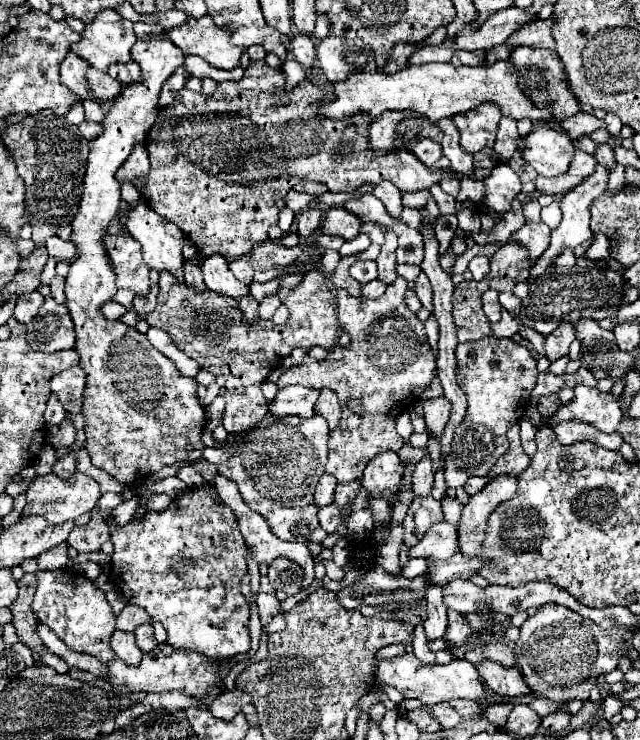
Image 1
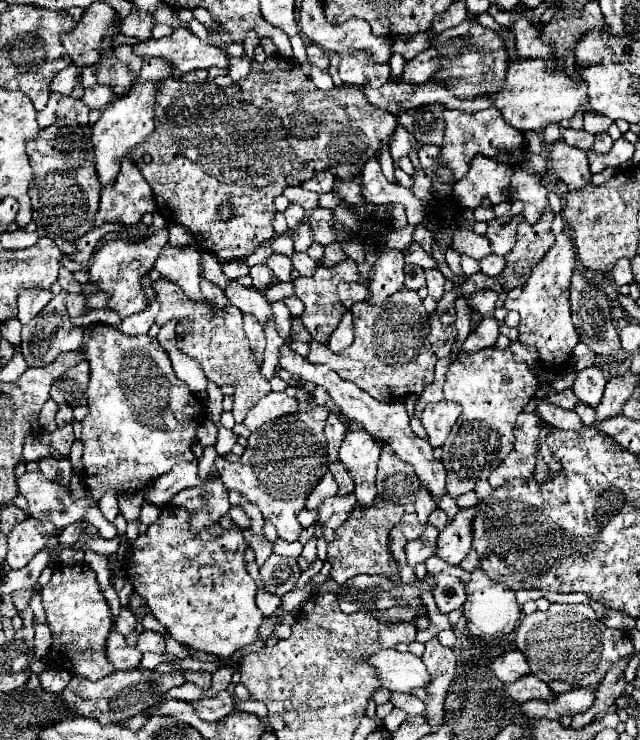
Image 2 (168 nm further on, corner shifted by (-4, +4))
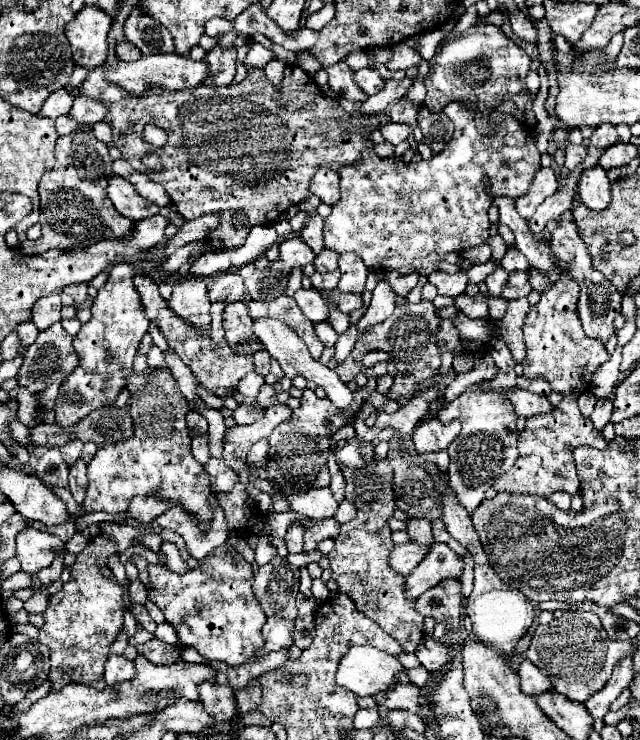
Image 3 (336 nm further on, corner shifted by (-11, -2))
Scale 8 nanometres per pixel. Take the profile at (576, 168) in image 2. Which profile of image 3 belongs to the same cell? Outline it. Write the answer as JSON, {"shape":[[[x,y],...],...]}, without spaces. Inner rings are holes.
{"shape":[[[602,166],[584,170],[578,184],[580,202],[592,210],[604,210],[610,204],[610,180]]]}

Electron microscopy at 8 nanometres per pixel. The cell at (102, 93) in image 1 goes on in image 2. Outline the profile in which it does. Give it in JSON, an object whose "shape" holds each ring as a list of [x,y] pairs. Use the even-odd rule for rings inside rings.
{"shape":[[[95,84],[93,88],[87,88],[85,94],[83,94],[83,102],[89,106],[89,108],[99,108],[103,110],[109,102],[113,102],[115,98],[115,92],[111,86],[107,84]]]}

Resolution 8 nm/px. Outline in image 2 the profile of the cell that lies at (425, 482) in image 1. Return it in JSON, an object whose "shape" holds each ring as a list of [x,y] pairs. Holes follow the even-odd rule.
{"shape":[[[419,486],[419,492],[417,492],[417,498],[415,498],[415,512],[417,512],[417,518],[419,522],[427,522],[427,516],[437,508],[431,492],[425,488],[425,486]]]}

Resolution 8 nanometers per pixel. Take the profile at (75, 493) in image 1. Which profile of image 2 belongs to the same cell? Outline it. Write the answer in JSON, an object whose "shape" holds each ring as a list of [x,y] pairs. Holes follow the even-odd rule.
{"shape":[[[27,472],[17,480],[19,494],[29,502],[29,516],[49,520],[57,528],[65,528],[71,522],[83,520],[89,508],[97,506],[89,490],[81,498],[75,498],[67,486],[47,480],[41,472]]]}

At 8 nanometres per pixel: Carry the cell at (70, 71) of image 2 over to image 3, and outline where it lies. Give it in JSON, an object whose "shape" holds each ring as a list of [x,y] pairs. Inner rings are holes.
{"shape":[[[60,88],[60,90],[52,92],[52,94],[46,98],[46,102],[44,102],[44,106],[40,108],[38,116],[56,120],[58,116],[68,114],[68,108],[72,106],[72,100],[74,100],[74,96],[72,96],[66,88]]]}

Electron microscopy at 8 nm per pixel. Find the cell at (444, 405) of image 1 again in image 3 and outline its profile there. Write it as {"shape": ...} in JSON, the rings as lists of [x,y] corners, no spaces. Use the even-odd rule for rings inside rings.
{"shape":[[[434,418],[430,422],[424,422],[424,424],[414,428],[416,452],[426,454],[426,452],[446,450],[450,446],[450,442],[458,436],[458,432],[460,432],[458,420],[454,420],[452,424],[440,424],[438,418]]]}

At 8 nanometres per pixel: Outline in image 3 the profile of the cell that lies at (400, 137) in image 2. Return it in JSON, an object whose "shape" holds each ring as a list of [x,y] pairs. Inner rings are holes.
{"shape":[[[388,122],[384,124],[382,128],[382,136],[386,142],[392,142],[392,144],[398,144],[402,140],[408,138],[408,132],[410,132],[410,126],[404,126],[404,124],[394,124],[394,122]]]}

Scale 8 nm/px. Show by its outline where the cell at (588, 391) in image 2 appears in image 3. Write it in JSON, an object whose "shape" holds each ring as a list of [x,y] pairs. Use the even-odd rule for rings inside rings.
{"shape":[[[598,400],[594,406],[594,412],[590,414],[590,420],[596,426],[596,430],[602,432],[604,426],[610,422],[610,416],[612,416],[612,402],[610,400]]]}

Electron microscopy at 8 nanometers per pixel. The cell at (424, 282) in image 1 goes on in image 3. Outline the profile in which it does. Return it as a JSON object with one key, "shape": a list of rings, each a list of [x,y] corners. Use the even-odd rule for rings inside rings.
{"shape":[[[432,272],[432,274],[428,276],[428,282],[438,288],[438,294],[456,298],[456,296],[464,294],[464,290],[466,290],[466,286],[468,286],[468,276],[462,274],[462,272],[456,272],[456,274]]]}

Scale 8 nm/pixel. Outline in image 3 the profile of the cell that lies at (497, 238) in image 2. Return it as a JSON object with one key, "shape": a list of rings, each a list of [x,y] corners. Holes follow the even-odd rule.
{"shape":[[[514,248],[512,250],[508,250],[505,253],[504,258],[502,258],[502,262],[500,262],[500,266],[508,272],[508,274],[512,274],[512,272],[516,272],[516,270],[528,270],[528,260],[524,260],[524,256],[520,256],[520,252],[516,252]]]}

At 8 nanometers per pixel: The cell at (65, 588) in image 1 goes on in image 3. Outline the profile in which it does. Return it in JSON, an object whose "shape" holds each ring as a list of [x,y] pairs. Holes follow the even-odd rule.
{"shape":[[[98,534],[96,538],[92,538],[86,548],[76,556],[74,566],[70,568],[70,582],[66,582],[62,586],[60,592],[56,592],[54,596],[50,596],[48,600],[48,608],[42,614],[44,616],[44,626],[40,628],[40,636],[38,640],[42,644],[46,644],[50,648],[50,684],[52,690],[60,690],[64,688],[64,684],[90,684],[96,690],[104,690],[106,682],[104,682],[104,664],[108,660],[110,654],[110,644],[118,638],[122,624],[124,624],[124,594],[126,594],[126,586],[120,584],[114,576],[104,576],[102,570],[108,568],[108,558],[118,554],[116,544],[112,542],[112,538],[106,538],[106,534]]]}

